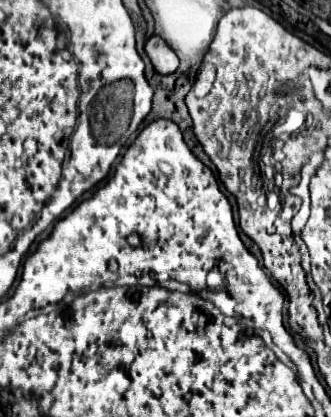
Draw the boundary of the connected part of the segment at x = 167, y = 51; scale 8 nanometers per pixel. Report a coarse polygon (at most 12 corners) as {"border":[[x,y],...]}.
{"border":[[158,36],[144,50],[158,74],[172,74],[178,56]]}

